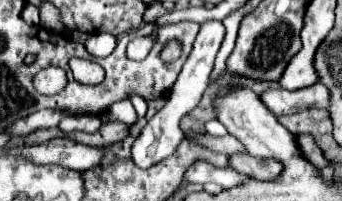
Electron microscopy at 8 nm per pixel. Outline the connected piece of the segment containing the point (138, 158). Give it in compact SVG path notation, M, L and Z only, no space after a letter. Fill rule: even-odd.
M206 21L206 23L200 25L200 33L198 33L198 37L194 41L192 53L188 55L188 59L186 59L186 63L184 63L184 67L182 67L182 71L180 71L168 99L166 99L166 105L146 123L146 127L142 129L142 133L138 135L138 139L132 145L132 157L134 157L134 163L138 167L148 169L154 163L174 155L176 149L178 149L178 143L184 141L186 135L182 133L178 123L186 113L190 113L198 105L204 91L208 89L210 75L212 75L212 69L214 69L214 59L216 59L216 53L220 49L220 45L222 45L222 39L224 39L222 21Z

